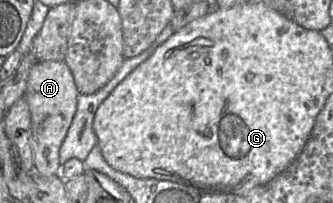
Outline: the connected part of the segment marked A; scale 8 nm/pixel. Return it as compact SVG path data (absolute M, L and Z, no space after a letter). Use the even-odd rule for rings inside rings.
M37 61L27 80L24 98L30 112L30 146L33 172L43 176L60 174L59 149L77 108L78 91L64 61Z

